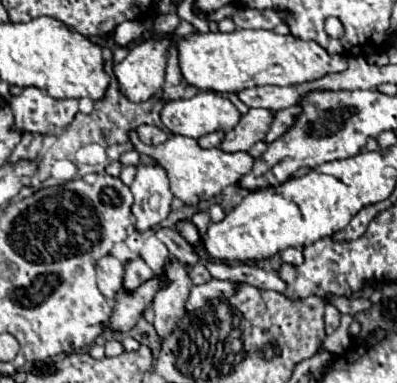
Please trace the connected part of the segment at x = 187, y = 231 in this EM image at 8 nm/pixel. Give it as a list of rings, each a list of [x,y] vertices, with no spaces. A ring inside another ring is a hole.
[[[179,222],[175,228],[177,228],[177,232],[179,232],[183,238],[187,238],[191,244],[197,244],[199,234],[197,234],[197,228],[195,228],[191,222]]]

